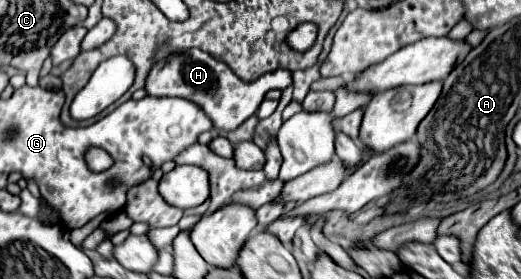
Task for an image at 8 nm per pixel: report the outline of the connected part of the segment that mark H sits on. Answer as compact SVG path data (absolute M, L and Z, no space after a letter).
M188 49L188 51L178 53L178 57L172 55L168 61L156 61L146 77L144 89L148 95L154 95L154 97L162 97L162 95L170 97L172 95L172 97L190 99L206 111L206 115L212 119L216 129L232 131L242 121L246 121L248 117L252 117L258 111L258 105L264 101L266 91L284 89L290 83L292 83L292 75L290 75L290 71L284 71L284 69L266 73L258 81L244 83L230 71L230 67L226 63L216 61L214 57L210 57L208 53L204 53L200 49Z

